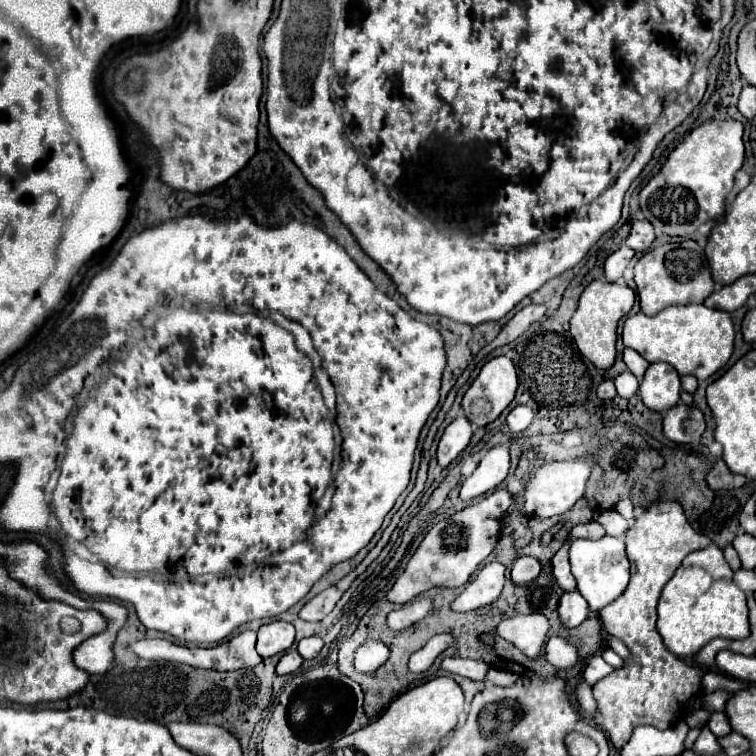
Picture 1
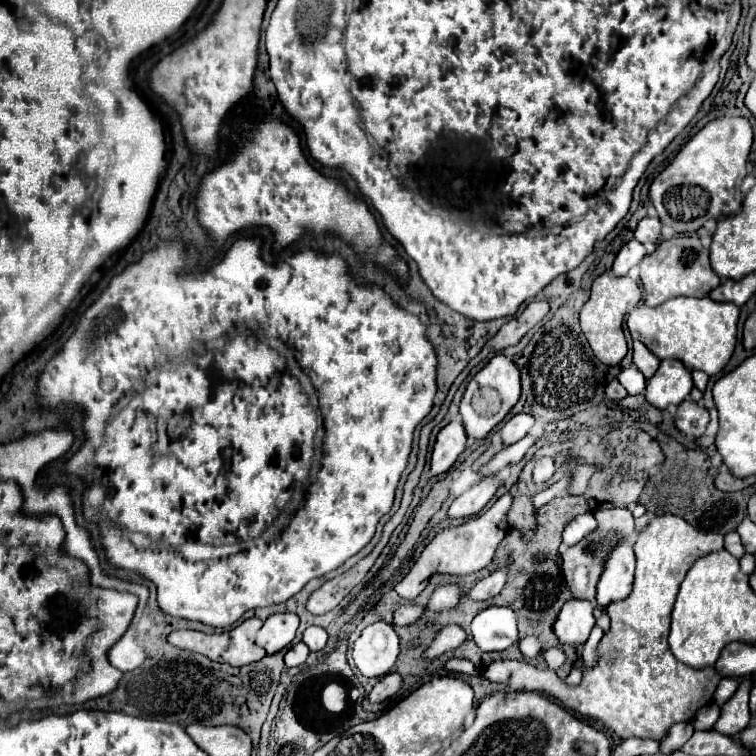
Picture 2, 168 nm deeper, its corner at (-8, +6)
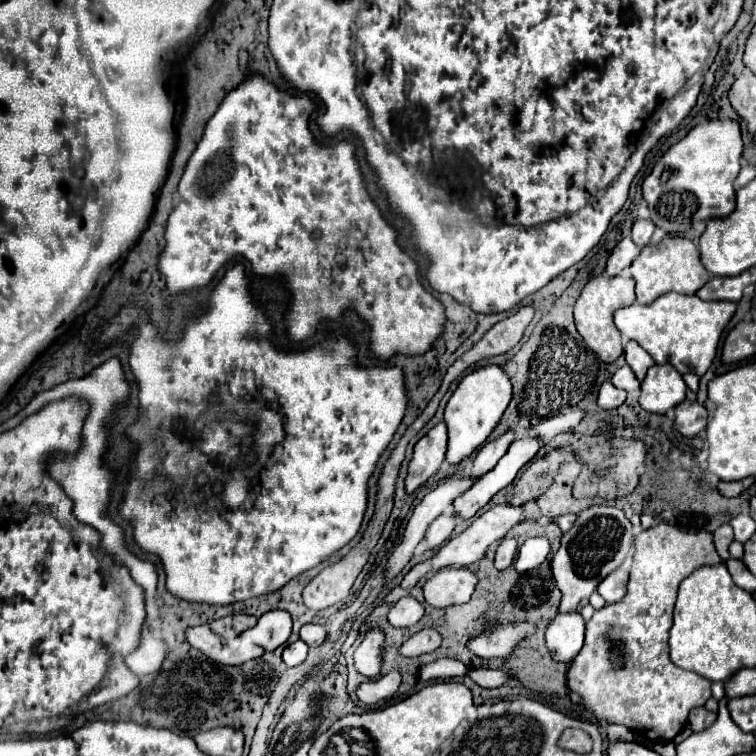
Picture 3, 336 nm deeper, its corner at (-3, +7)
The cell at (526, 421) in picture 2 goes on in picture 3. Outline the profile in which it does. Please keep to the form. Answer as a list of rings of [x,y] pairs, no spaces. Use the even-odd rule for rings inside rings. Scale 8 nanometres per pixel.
[[[510,431],[510,433],[504,433],[500,439],[486,443],[486,445],[478,451],[478,455],[476,455],[476,459],[474,459],[474,467],[472,467],[472,471],[470,471],[470,479],[472,479],[472,481],[478,481],[482,475],[486,475],[490,469],[494,469],[496,463],[498,463],[498,459],[506,453],[506,449],[510,447],[510,443],[512,443],[514,439],[516,439],[516,437],[514,437],[514,433]]]

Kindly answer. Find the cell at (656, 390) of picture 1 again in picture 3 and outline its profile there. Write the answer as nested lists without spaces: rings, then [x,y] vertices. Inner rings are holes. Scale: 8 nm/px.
[[[652,365],[642,381],[640,407],[648,413],[664,415],[684,401],[686,383],[672,365]]]

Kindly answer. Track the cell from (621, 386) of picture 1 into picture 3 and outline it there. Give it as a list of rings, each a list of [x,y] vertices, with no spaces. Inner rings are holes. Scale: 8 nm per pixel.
[[[628,365],[620,367],[614,375],[612,375],[612,383],[618,387],[618,389],[624,389],[624,391],[638,391],[640,389],[640,383],[638,379],[634,377],[632,369]]]

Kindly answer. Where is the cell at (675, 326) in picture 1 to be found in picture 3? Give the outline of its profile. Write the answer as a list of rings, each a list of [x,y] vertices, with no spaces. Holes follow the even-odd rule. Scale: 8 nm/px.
[[[668,293],[650,305],[632,303],[614,313],[614,323],[626,339],[638,341],[656,363],[670,363],[678,373],[704,375],[716,357],[718,341],[736,311],[732,301],[702,301],[696,295]]]

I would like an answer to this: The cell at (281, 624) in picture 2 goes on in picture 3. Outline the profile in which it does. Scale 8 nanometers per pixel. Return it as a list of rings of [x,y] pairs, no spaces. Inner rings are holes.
[[[268,611],[264,613],[256,627],[252,627],[248,631],[252,643],[264,647],[266,651],[274,651],[276,647],[280,647],[282,643],[288,641],[292,631],[292,619],[290,613],[284,611]]]

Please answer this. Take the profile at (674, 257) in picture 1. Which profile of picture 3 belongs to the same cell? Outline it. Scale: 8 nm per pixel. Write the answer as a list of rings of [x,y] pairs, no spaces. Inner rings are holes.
[[[666,237],[658,245],[646,245],[636,257],[636,261],[632,261],[630,273],[635,281],[636,301],[640,305],[648,305],[670,291],[694,295],[710,279],[710,273],[700,263],[698,247],[684,237]]]

